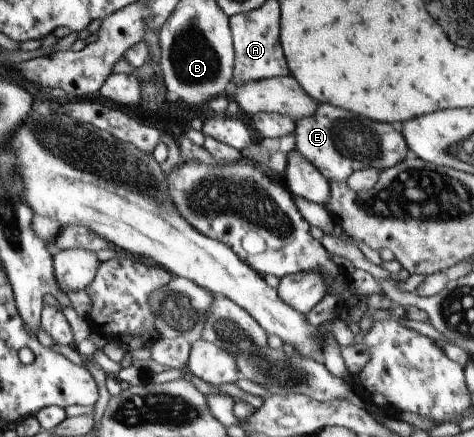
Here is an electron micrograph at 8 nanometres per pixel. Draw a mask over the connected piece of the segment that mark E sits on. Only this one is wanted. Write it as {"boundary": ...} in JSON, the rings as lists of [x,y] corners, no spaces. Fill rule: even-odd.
{"boundary":[[[317,103],[317,105],[313,116],[295,121],[296,129],[294,133],[297,144],[293,151],[298,152],[298,155],[302,155],[306,161],[309,161],[329,182],[347,181],[359,169],[372,168],[381,173],[407,158],[408,146],[400,131],[395,129],[395,125],[388,122],[375,122],[330,104]]]}

